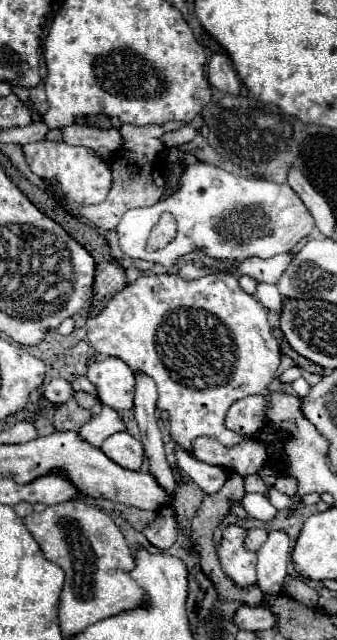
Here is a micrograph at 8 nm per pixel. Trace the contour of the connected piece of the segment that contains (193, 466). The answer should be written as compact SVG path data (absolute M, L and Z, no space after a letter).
M175 450L175 458L177 458L177 466L197 484L223 484L229 478L229 472L225 474L225 468L221 466L209 466L205 462L195 460L189 452L185 450Z

